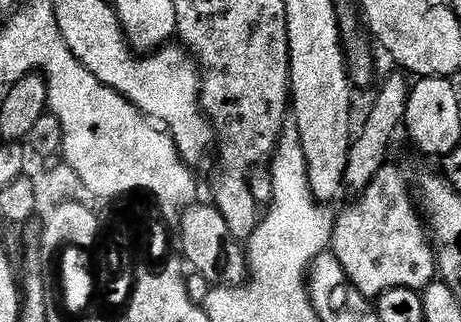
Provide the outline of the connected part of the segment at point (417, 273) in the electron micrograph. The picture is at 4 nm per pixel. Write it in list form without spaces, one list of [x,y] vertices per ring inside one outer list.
[[[386,163],[378,174],[359,192],[351,205],[346,205],[333,218],[334,229],[330,233],[330,249],[335,259],[344,267],[348,279],[364,296],[377,299],[392,289],[423,290],[436,277],[434,251],[426,232],[424,218],[416,204],[412,185],[392,163]]]

